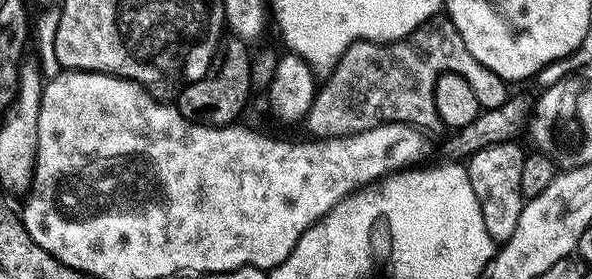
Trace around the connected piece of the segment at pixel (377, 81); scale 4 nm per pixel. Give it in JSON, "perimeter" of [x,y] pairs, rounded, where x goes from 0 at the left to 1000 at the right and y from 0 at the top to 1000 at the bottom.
{"perimeter":[[[755,57],[725,65],[708,100],[693,108],[686,136],[672,151],[601,151],[579,186],[579,201],[554,254],[551,294],[541,297],[534,344],[522,391],[519,448],[530,498],[578,495],[583,480],[603,480],[620,459],[633,459],[655,437],[679,437],[689,452],[726,459],[740,448],[735,387],[735,301],[742,272],[767,265],[782,272],[789,301],[796,301],[802,344],[809,358],[814,398],[843,387],[863,341],[861,297],[836,258],[829,258],[796,186],[789,186],[789,158],[782,158],[782,129],[775,129],[775,100]]]}

